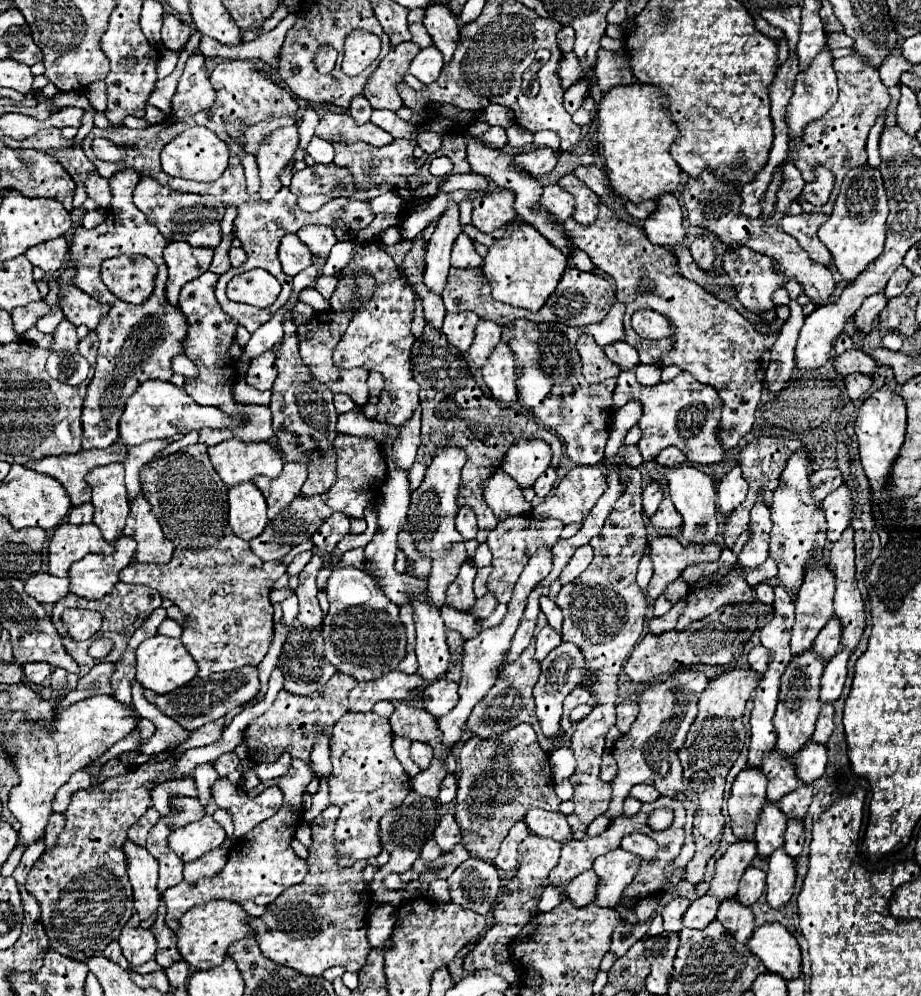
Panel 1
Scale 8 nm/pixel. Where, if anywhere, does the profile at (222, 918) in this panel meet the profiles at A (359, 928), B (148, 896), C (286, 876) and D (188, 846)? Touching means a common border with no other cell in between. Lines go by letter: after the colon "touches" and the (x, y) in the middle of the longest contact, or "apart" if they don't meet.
A: touches (250, 927)
B: apart
C: touches (203, 904)
D: apart

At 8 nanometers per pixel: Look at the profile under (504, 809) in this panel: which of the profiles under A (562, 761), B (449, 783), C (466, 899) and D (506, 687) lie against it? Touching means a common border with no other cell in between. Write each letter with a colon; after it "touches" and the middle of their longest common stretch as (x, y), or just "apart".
A: touches (550, 768)
B: touches (457, 787)
C: touches (481, 859)
D: touches (513, 727)

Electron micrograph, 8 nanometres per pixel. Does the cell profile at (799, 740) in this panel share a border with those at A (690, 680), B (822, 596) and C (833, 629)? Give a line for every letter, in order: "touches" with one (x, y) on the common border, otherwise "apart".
A: apart
B: touches (802, 652)
C: touches (818, 656)

